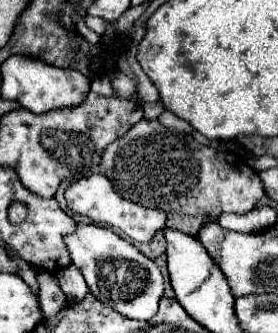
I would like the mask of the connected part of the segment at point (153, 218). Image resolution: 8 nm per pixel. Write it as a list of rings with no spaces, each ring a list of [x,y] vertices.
[[[100,173],[82,177],[80,181],[70,183],[66,189],[66,201],[72,211],[90,217],[96,223],[106,223],[106,225],[116,223],[116,227],[122,227],[124,233],[132,233],[130,237],[136,237],[136,233],[140,233],[138,241],[142,241],[142,243],[148,243],[156,231],[164,229],[164,223],[166,223],[166,213],[162,213],[158,209],[142,209],[140,205],[134,205],[134,203],[118,197],[118,193],[114,193],[110,181]]]

